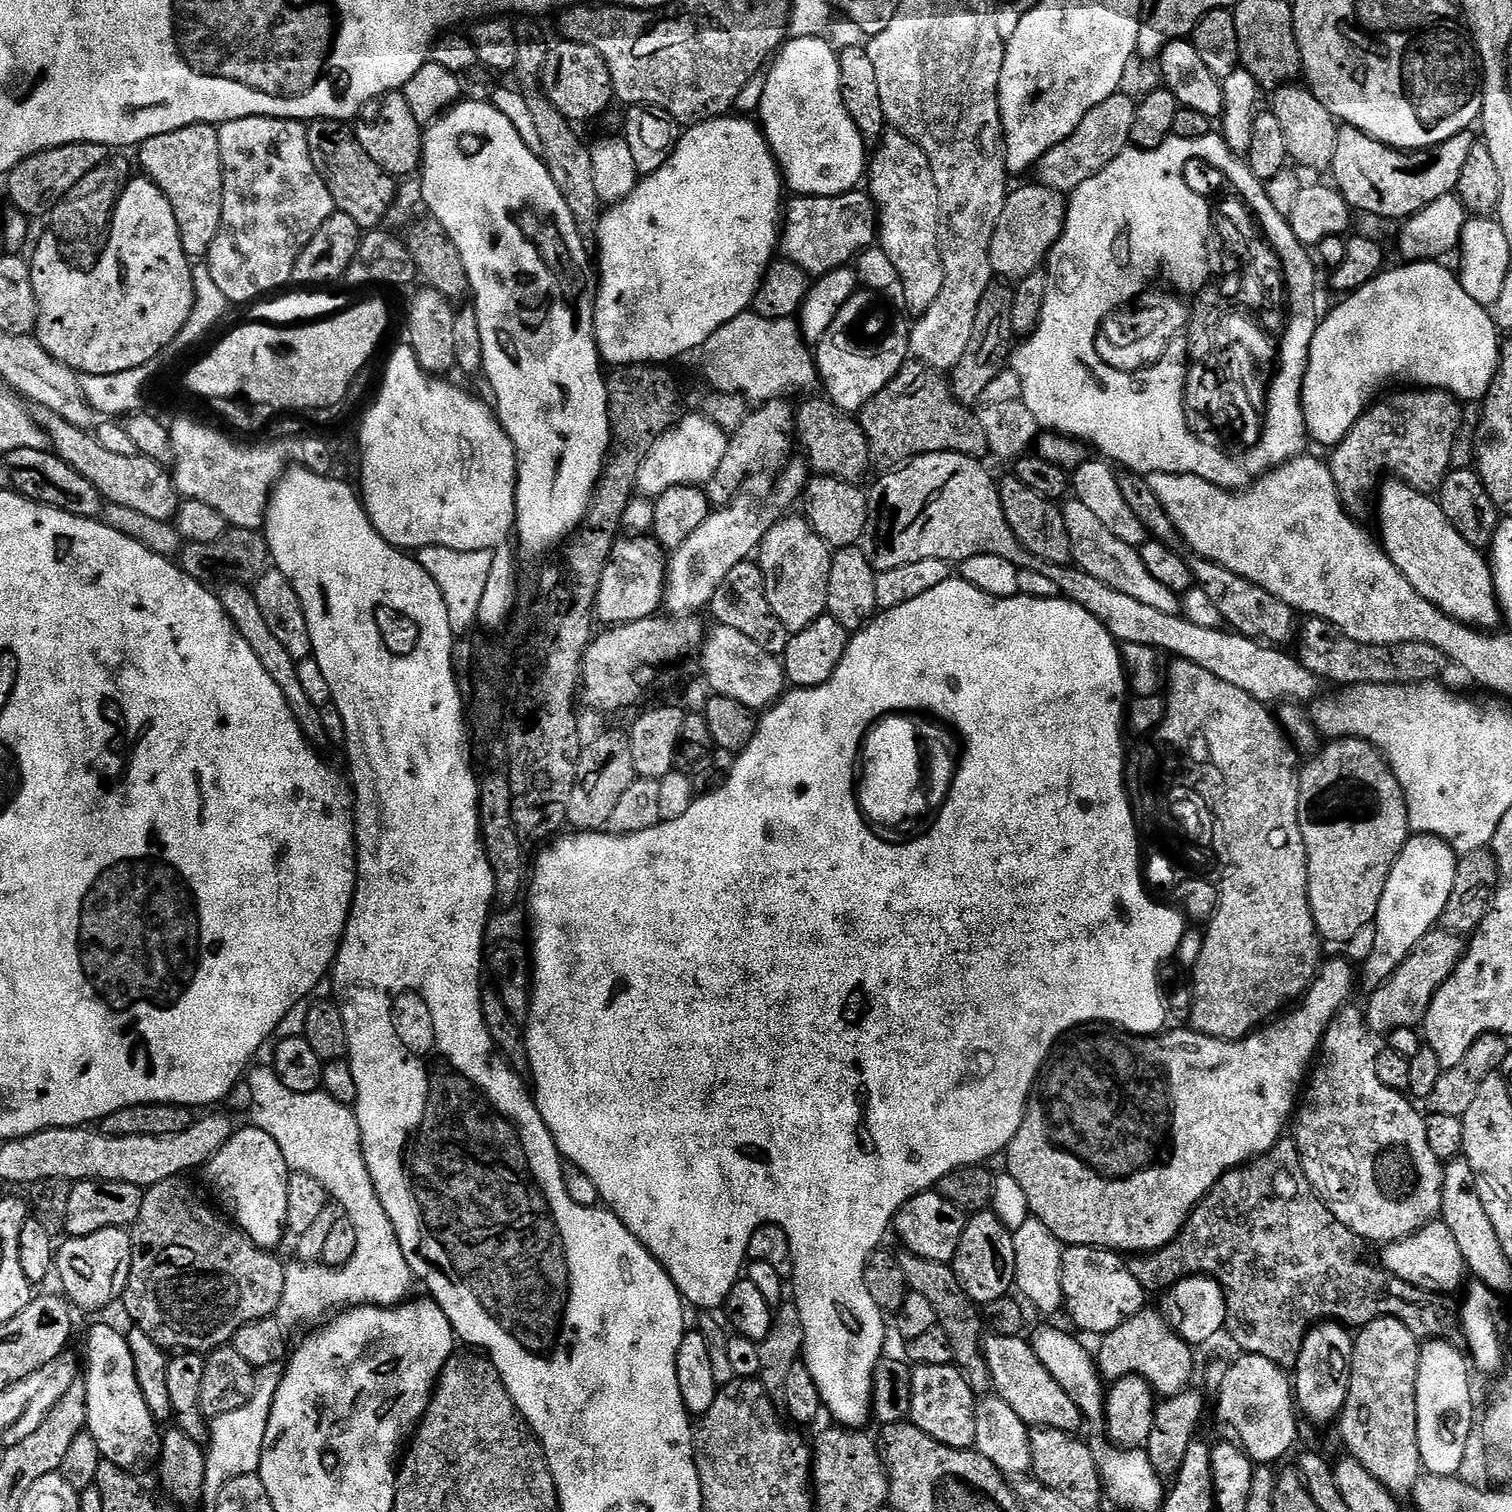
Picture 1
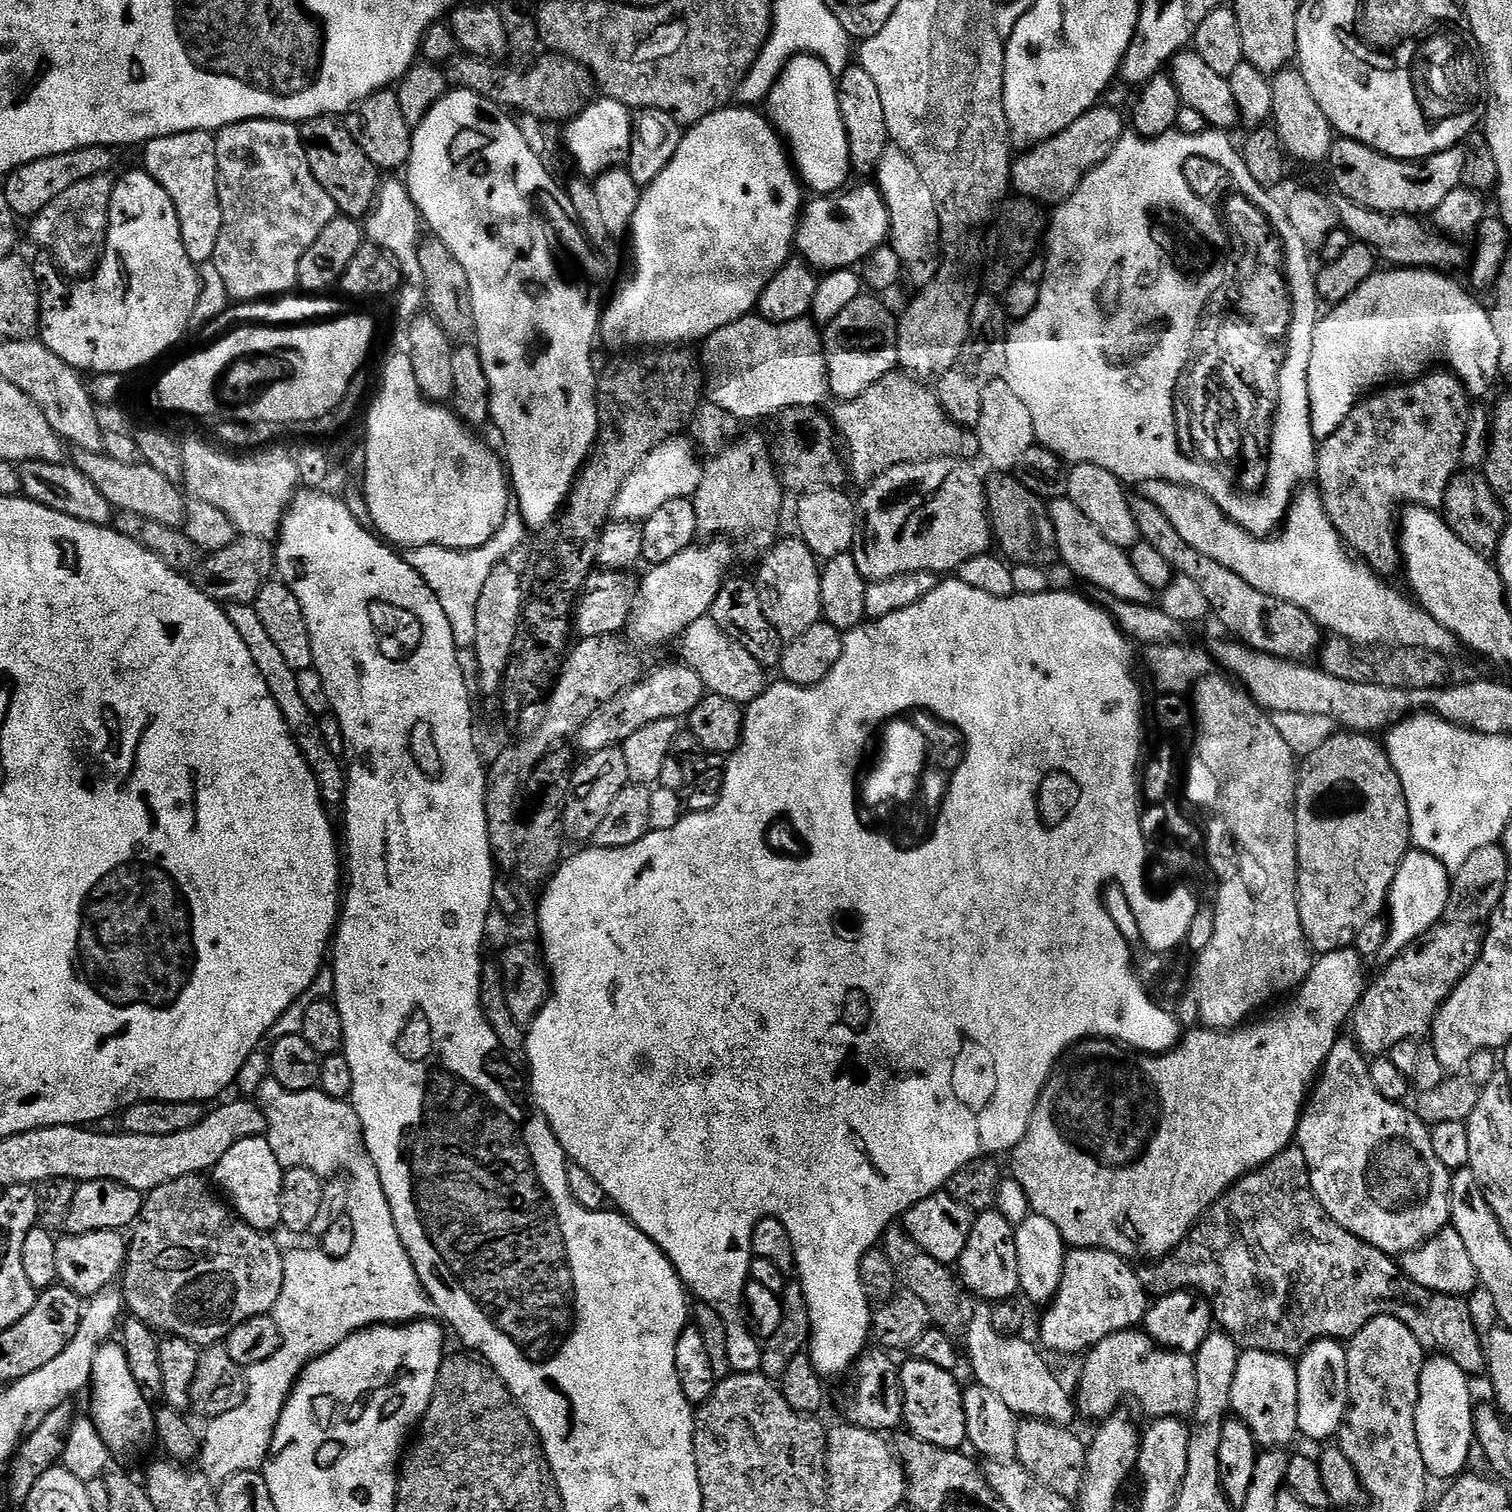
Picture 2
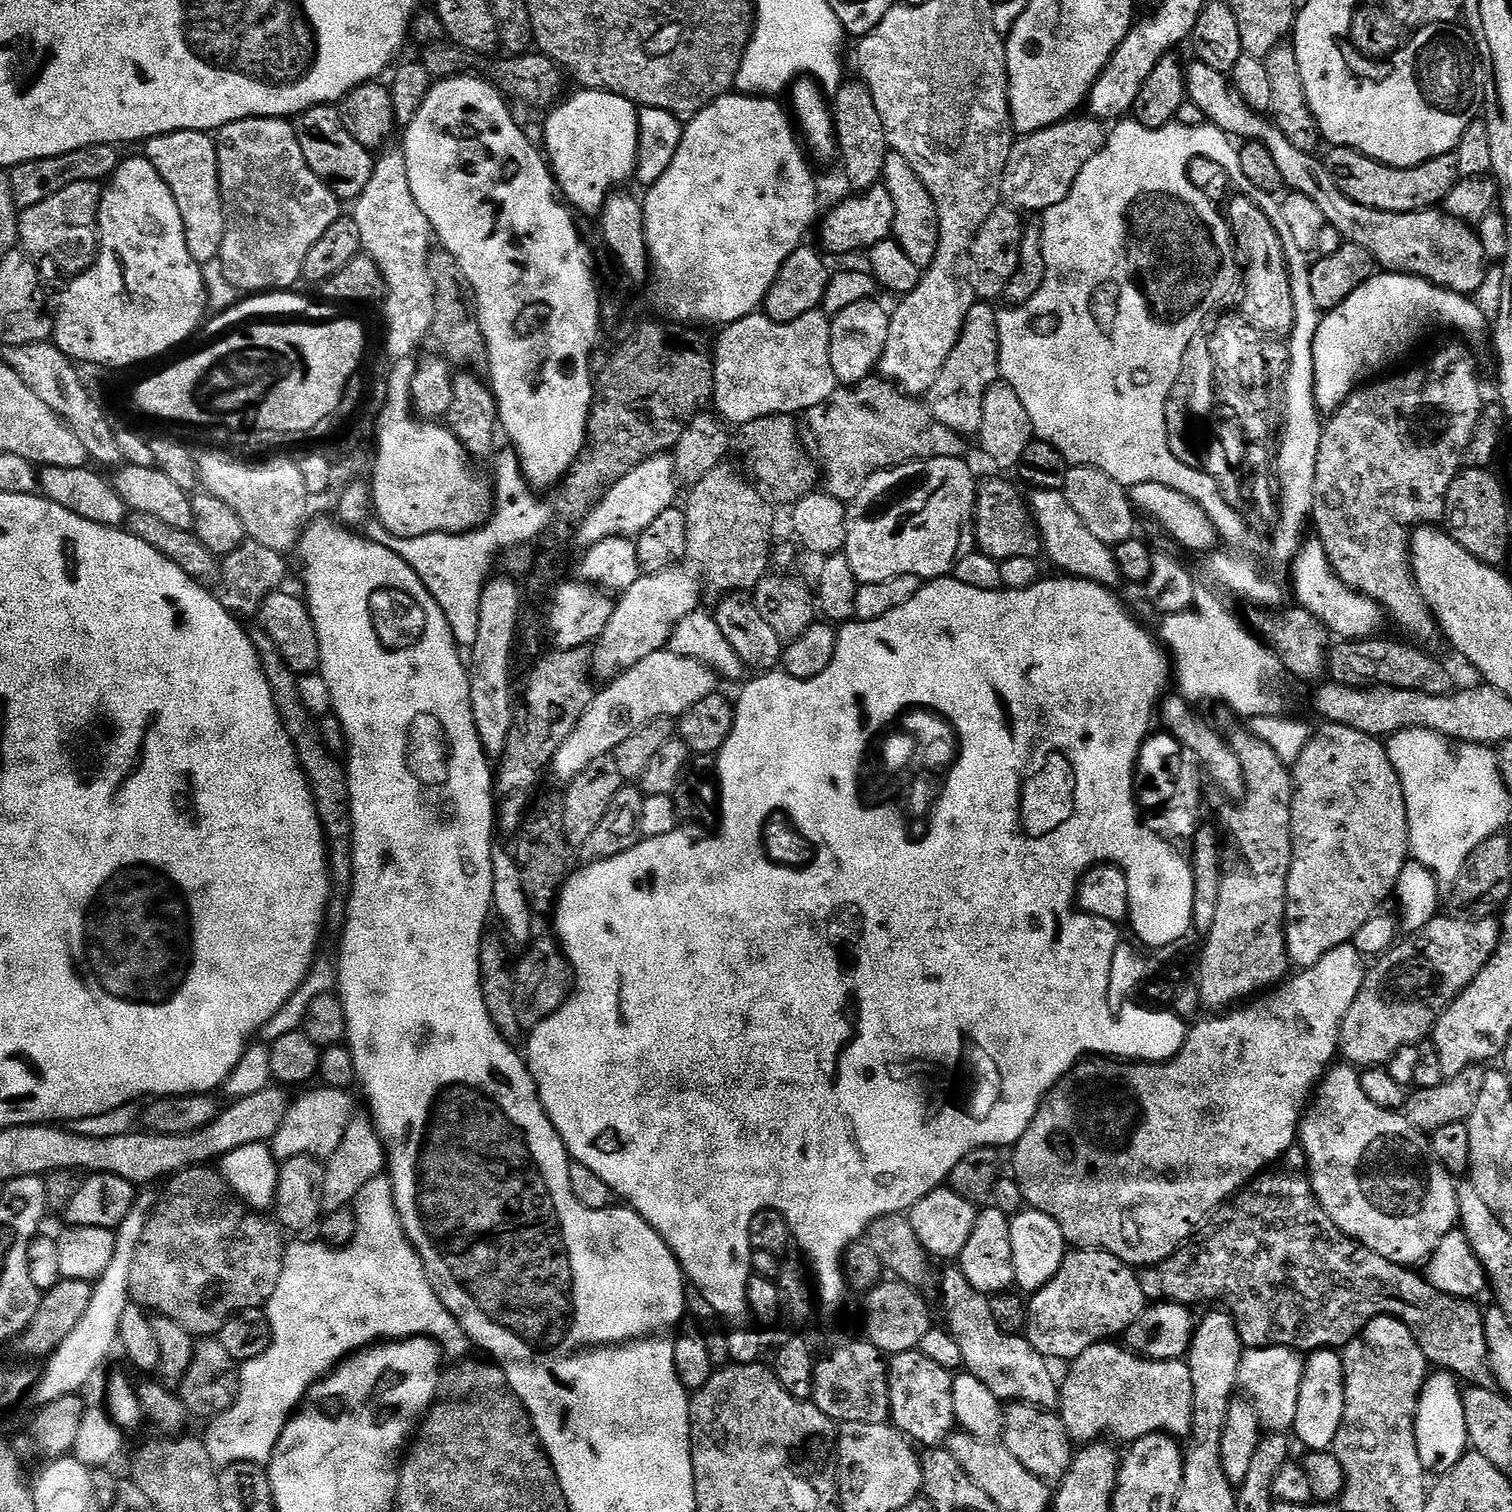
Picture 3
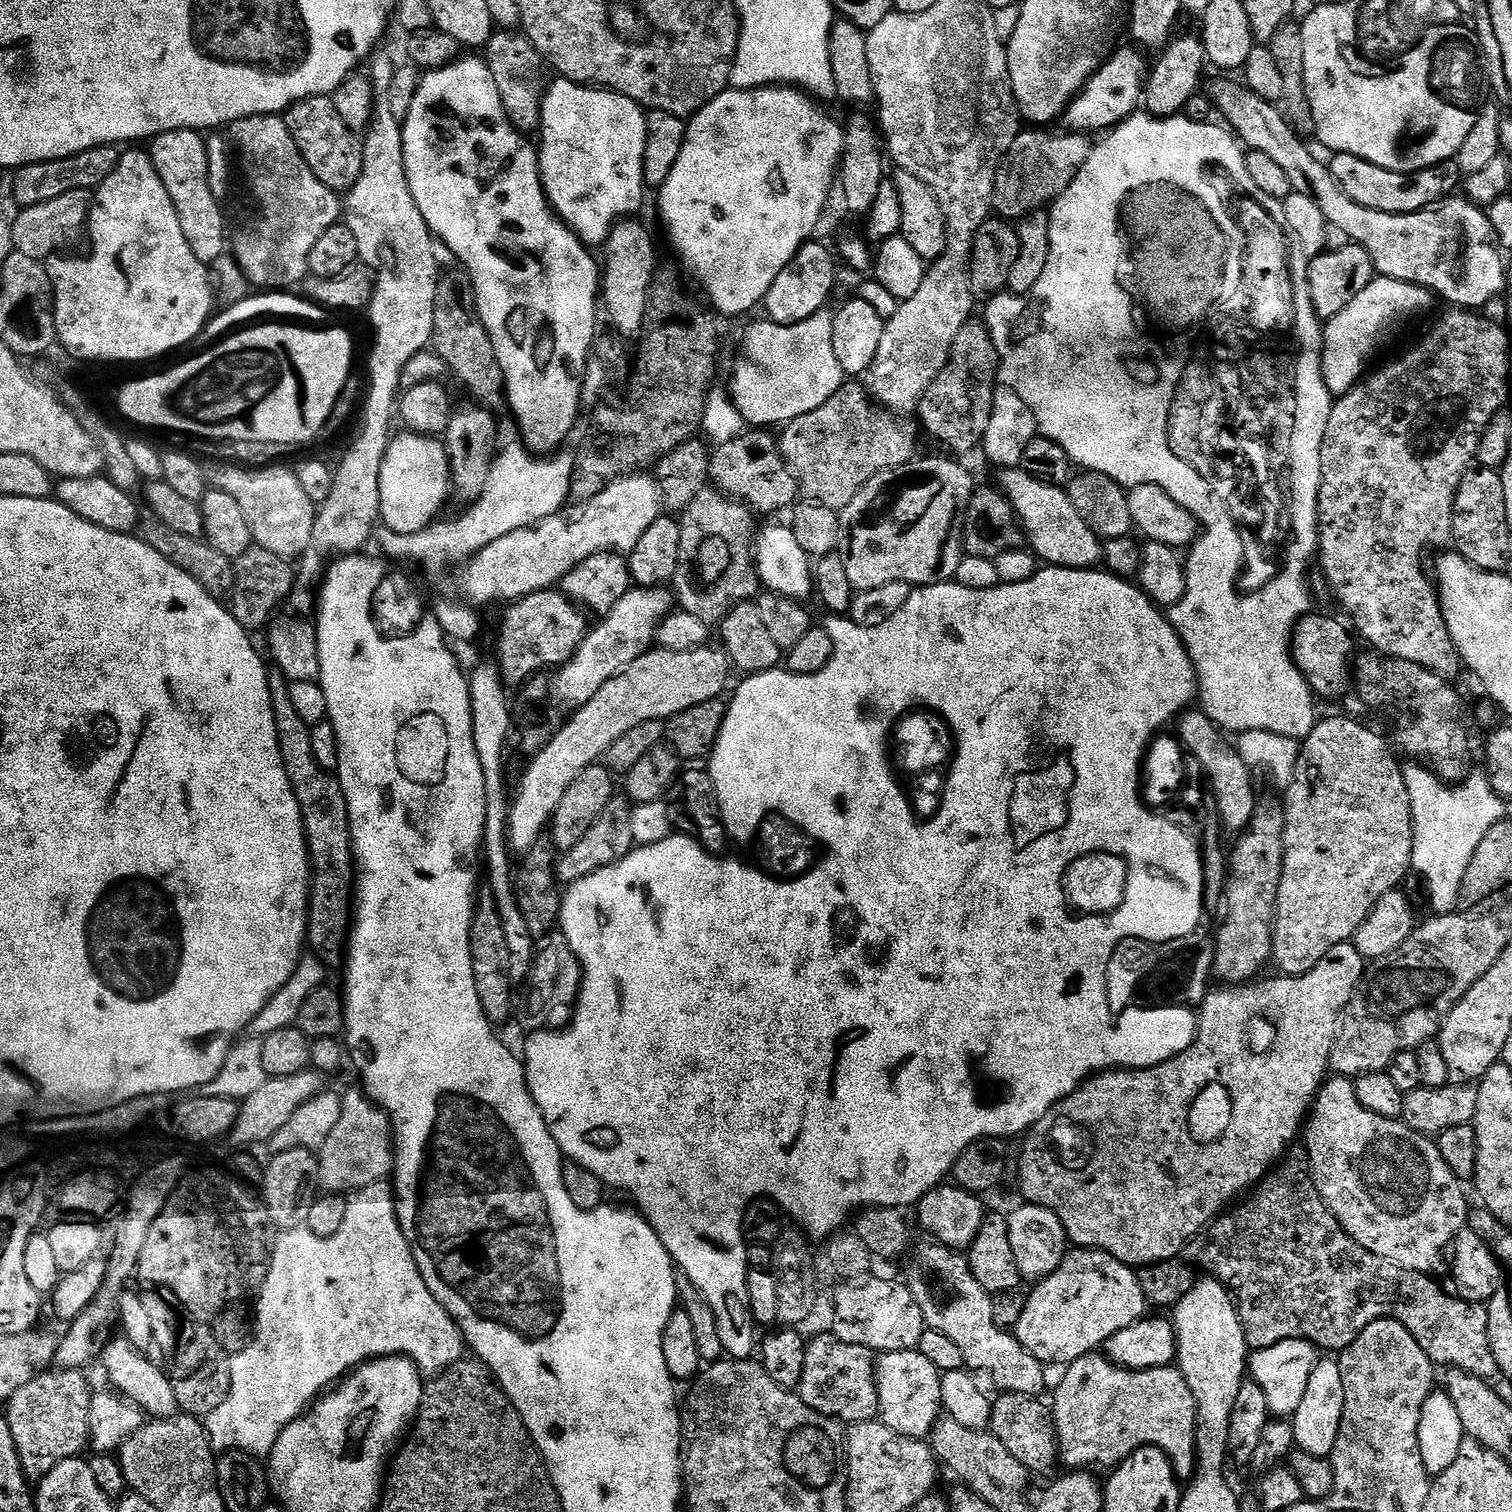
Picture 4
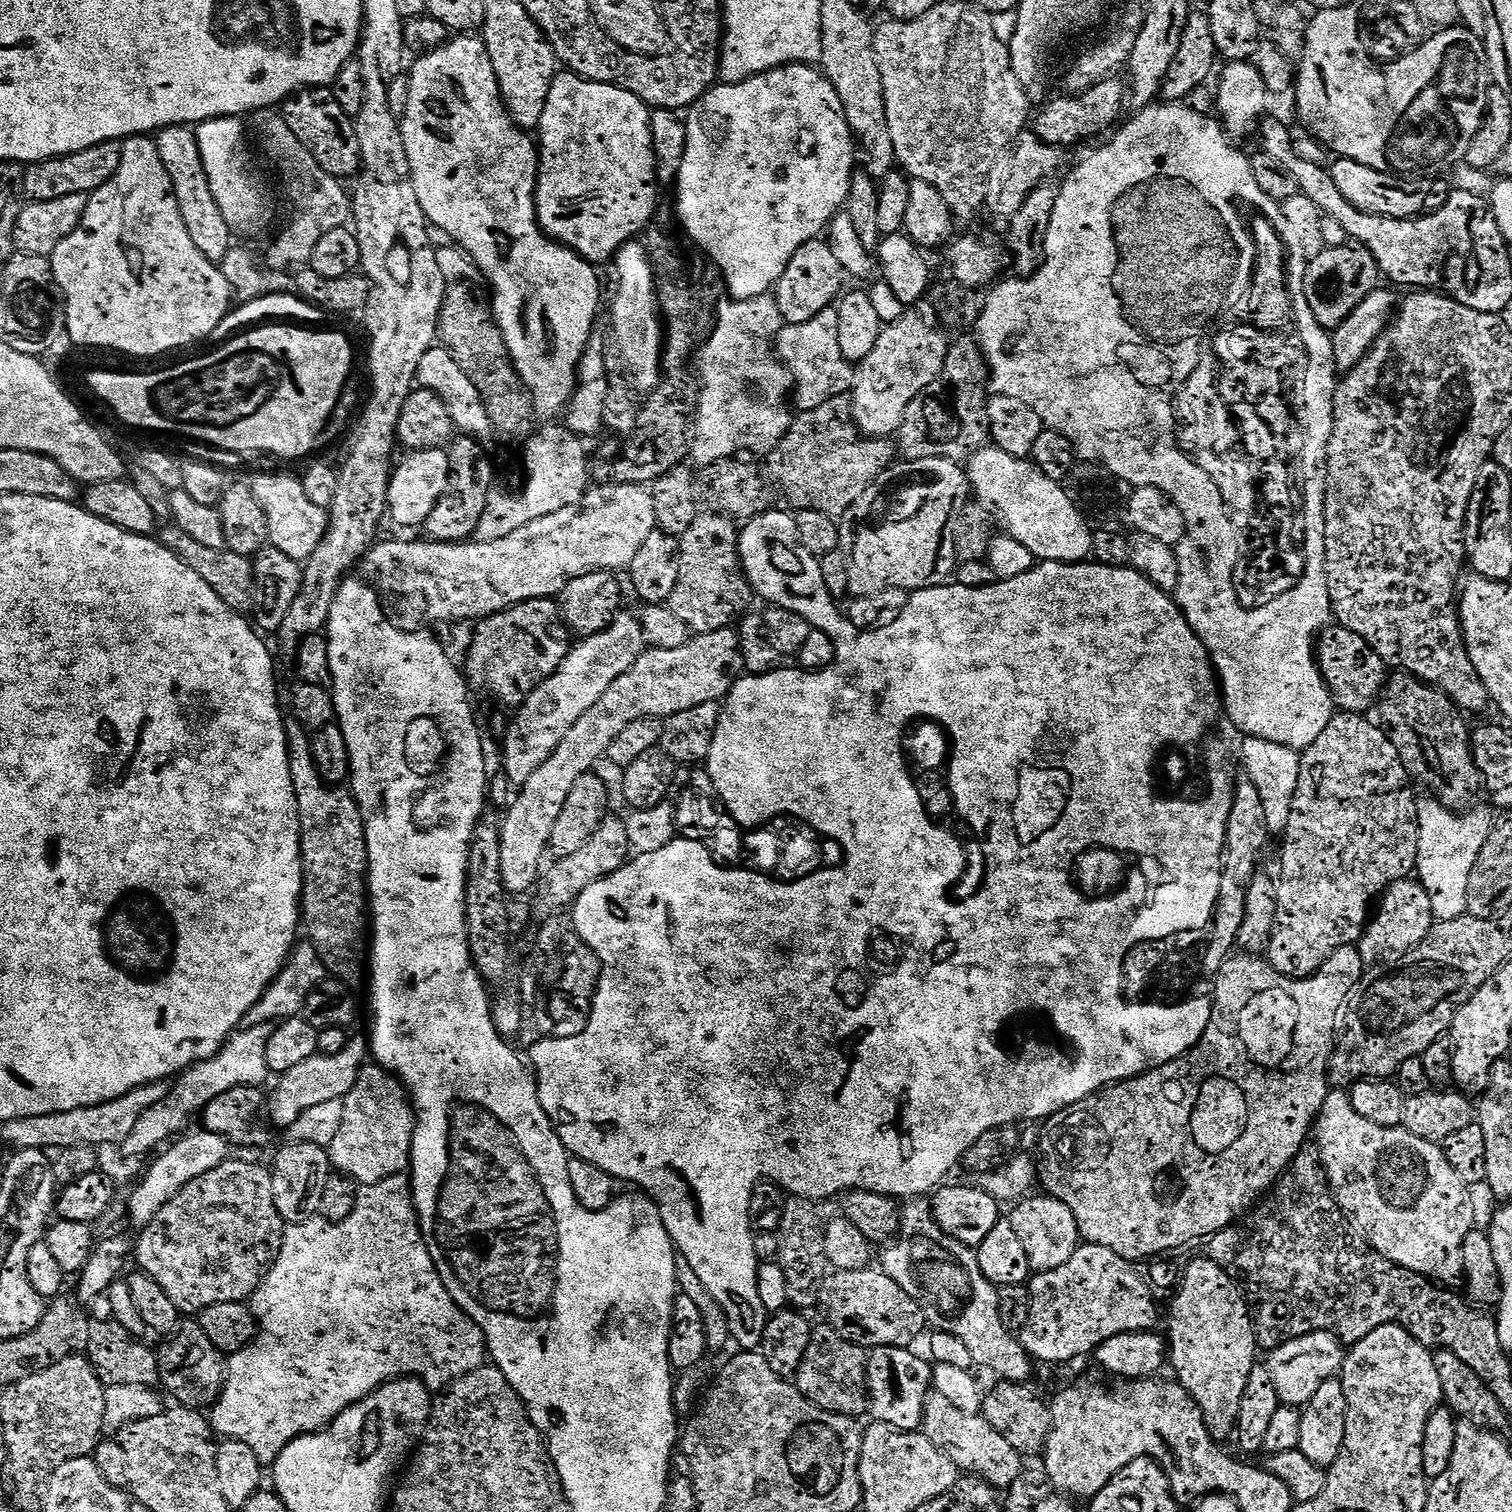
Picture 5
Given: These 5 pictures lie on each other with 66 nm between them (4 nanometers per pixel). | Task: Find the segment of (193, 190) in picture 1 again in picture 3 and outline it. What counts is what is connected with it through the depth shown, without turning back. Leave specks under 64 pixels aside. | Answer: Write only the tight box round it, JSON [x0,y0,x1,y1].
[146,130,224,265]

